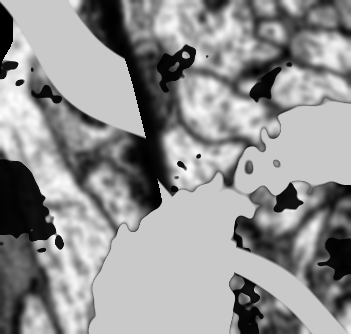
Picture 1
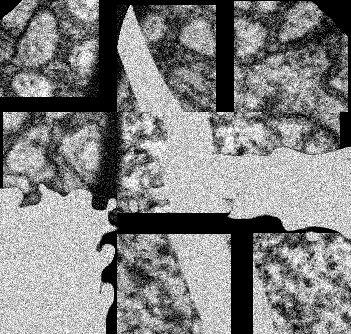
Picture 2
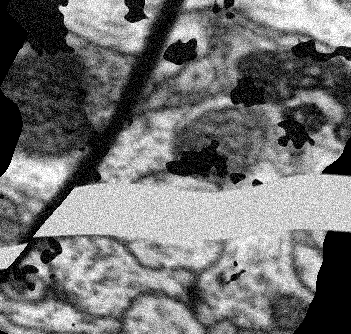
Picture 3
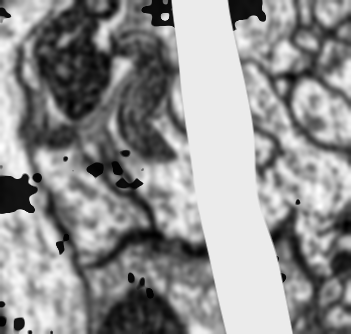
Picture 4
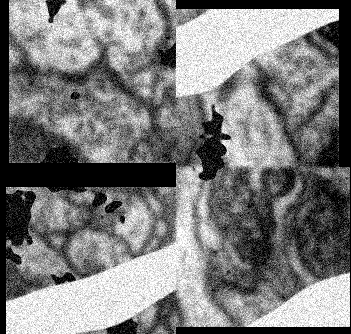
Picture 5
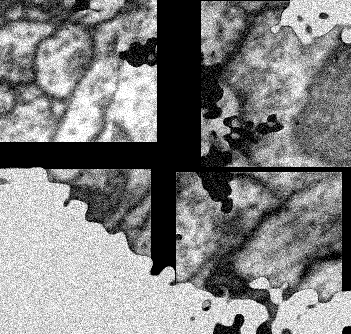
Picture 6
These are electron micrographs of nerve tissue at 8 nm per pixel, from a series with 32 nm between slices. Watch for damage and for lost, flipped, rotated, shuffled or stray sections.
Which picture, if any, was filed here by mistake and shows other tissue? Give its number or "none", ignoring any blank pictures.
2

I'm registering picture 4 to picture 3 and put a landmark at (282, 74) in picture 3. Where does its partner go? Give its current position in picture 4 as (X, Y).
(77, 77)

